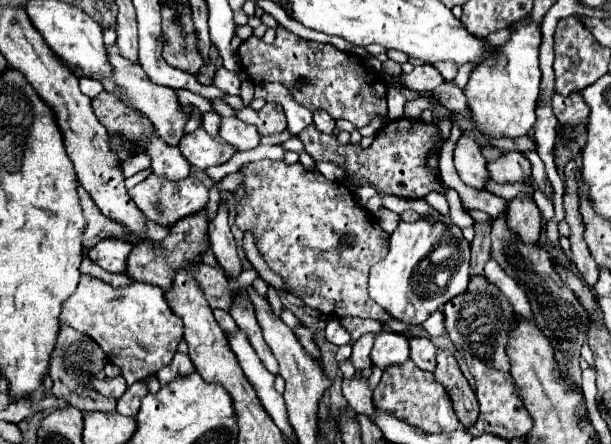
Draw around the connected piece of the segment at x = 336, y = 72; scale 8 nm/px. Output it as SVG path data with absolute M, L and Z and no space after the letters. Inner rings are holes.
M278 26L276 30L276 40L274 44L264 44L260 38L250 36L248 40L244 40L238 48L238 56L240 56L240 64L242 70L246 72L246 76L250 78L252 84L266 84L266 82L280 82L284 84L292 96L296 98L296 102L300 102L302 106L306 106L308 110L326 110L334 120L336 118L344 118L348 122L352 122L356 128L366 126L374 116L386 116L388 108L386 108L386 84L382 80L382 76L378 72L370 72L370 68L364 66L362 58L358 58L356 54L350 52L340 52L338 48L334 48L332 44L318 44L318 42L306 42L298 36L294 36L292 32L284 30L282 26Z

